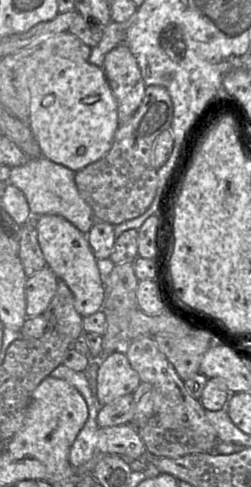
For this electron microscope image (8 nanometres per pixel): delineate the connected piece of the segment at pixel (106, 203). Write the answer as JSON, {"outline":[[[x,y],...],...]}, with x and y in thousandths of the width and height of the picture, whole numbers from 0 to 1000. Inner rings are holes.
{"outline":[[[586,177],[558,218],[494,253],[474,255],[442,306],[398,329],[299,353],[299,376],[323,405],[359,421],[386,452],[462,462],[574,439],[606,421],[629,394],[629,345],[610,337],[606,306],[625,281],[681,263],[689,214],[661,181]]]}

